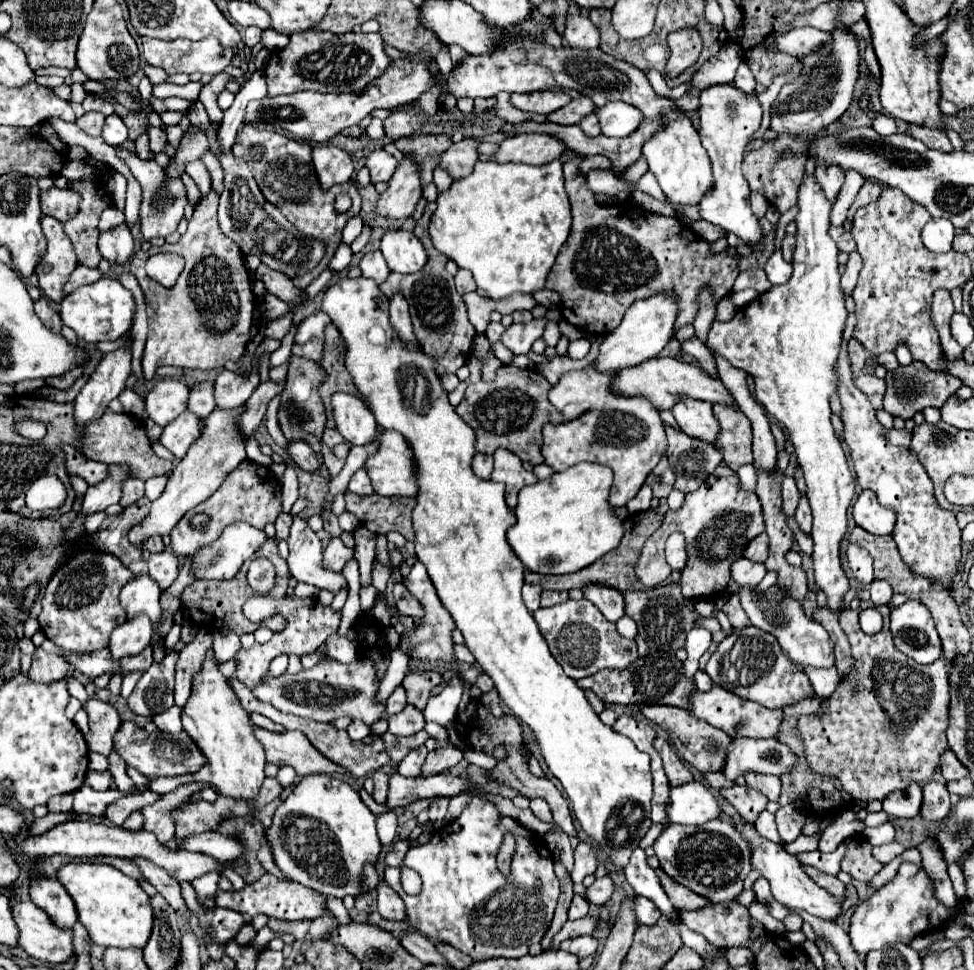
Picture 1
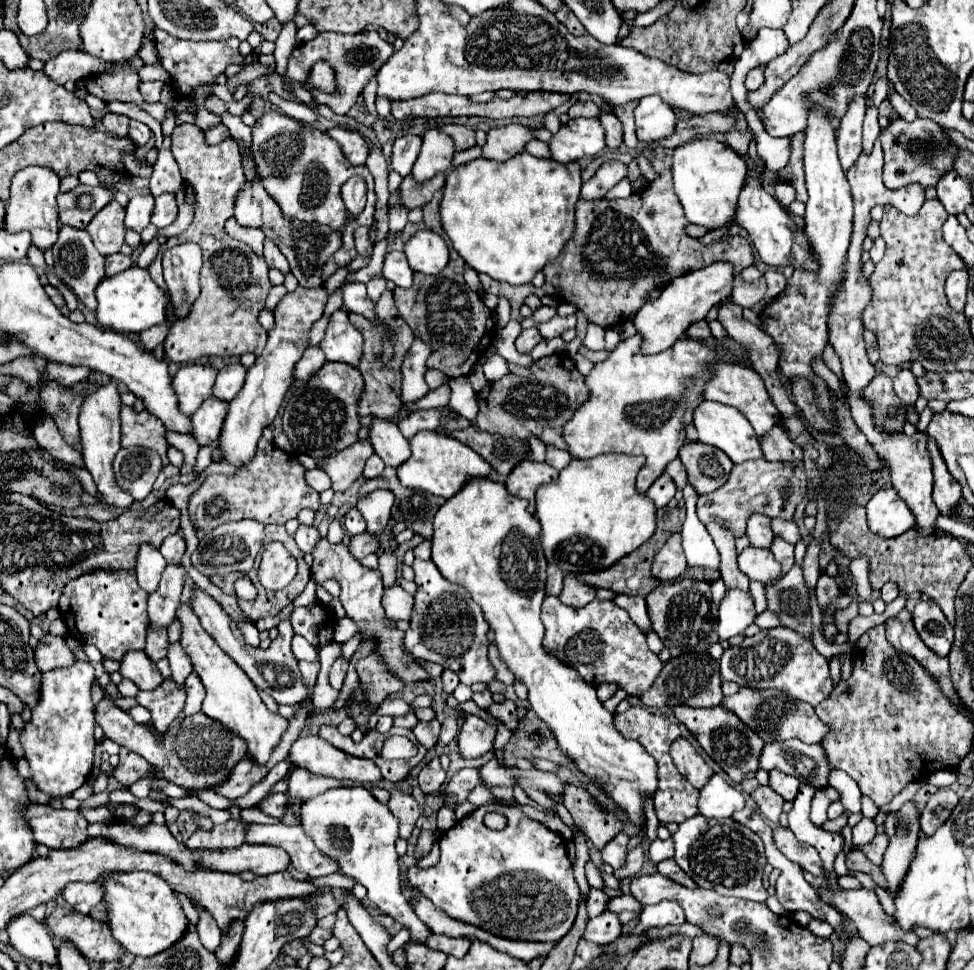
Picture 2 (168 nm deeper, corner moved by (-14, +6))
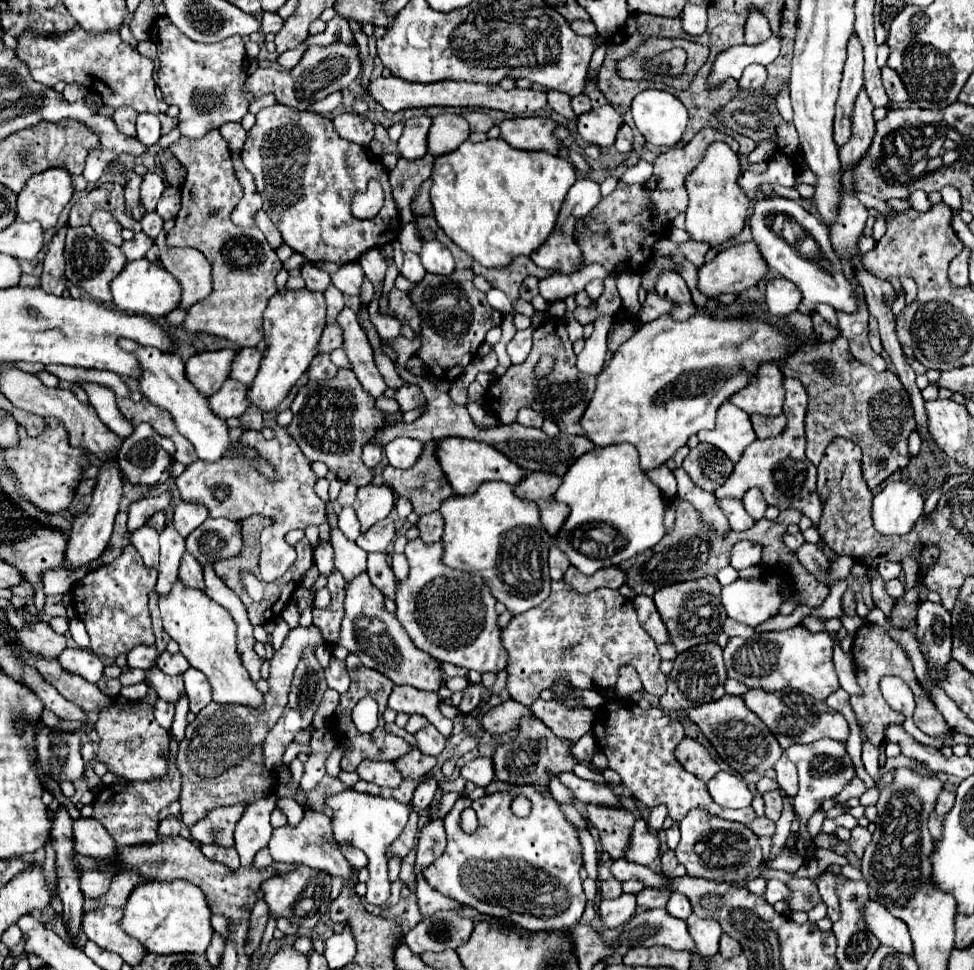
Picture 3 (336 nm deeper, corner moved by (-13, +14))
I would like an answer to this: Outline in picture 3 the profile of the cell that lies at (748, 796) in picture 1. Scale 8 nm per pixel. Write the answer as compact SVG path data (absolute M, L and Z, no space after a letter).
M769 791L763 795L765 799L765 817L771 819L771 821L777 821L781 817L781 811L783 811L783 799L781 799L781 793L779 791Z

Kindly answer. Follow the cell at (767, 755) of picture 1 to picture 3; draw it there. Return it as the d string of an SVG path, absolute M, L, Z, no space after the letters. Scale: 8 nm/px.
M821 739L821 741L809 743L809 745L791 745L787 749L787 757L797 765L799 777L803 781L803 793L797 793L793 799L797 821L799 821L799 839L801 841L813 841L813 837L807 829L809 817L817 809L821 809L823 801L831 799L843 791L843 787L857 775L855 765L847 753L847 745L833 741L833 739Z

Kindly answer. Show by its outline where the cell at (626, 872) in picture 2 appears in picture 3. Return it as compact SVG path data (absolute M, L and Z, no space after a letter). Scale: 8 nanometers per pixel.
M657 805L657 807L653 807L653 809L651 809L651 815L649 815L649 819L647 819L649 829L661 829L665 817L667 817L667 805Z

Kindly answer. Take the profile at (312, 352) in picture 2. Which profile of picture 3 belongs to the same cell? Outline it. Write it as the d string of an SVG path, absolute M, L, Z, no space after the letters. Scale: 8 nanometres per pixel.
M339 323L327 325L319 343L319 353L331 353L341 345L343 345L343 329L339 329Z

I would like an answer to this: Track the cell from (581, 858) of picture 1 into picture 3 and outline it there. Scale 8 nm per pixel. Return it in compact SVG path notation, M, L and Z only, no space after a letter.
M643 819L635 821L633 835L631 835L631 849L627 849L627 861L639 863L639 865L649 865L659 857L661 841L649 831L647 823Z

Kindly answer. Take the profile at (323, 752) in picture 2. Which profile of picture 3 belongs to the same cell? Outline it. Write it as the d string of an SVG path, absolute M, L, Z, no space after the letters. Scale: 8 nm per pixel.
M363 761L357 773L363 781L383 785L383 787L393 787L393 789L399 787L403 781L403 775L395 769L395 765L385 761Z

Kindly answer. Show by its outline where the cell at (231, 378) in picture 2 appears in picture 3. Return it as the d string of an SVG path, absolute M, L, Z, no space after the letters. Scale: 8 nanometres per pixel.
M241 349L233 361L231 377L241 383L251 383L255 379L255 373L261 365L261 351L259 349Z

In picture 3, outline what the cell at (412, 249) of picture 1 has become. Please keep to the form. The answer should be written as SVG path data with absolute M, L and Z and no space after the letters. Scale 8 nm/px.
M437 239L423 241L421 261L423 261L423 267L435 275L451 275L455 271L455 261L451 251L445 249Z

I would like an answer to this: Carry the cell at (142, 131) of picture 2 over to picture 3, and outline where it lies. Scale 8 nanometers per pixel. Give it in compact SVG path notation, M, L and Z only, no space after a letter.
M141 113L137 117L137 139L149 147L149 145L155 145L159 141L159 137L161 137L161 123L159 123L157 115Z

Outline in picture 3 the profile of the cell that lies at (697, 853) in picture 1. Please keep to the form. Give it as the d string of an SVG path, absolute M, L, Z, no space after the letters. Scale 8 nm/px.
M693 809L679 823L679 827L681 827L681 841L675 849L675 855L685 865L689 877L703 877L717 883L735 879L745 881L745 875L761 865L759 841L753 835L753 831L747 829L743 823L725 821L707 815L707 811Z

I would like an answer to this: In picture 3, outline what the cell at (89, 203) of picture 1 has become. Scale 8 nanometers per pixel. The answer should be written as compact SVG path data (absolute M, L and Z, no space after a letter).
M95 211L95 213L91 215L91 223L89 223L89 225L93 227L93 231L95 231L99 237L103 237L105 241L121 247L121 243L123 243L121 229L123 229L123 227L117 223L117 219L115 219L111 213L107 213L107 211Z

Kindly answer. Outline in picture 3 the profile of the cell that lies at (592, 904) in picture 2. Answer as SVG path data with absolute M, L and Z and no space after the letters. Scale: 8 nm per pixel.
M609 879L601 883L601 893L603 893L603 899L617 899L623 893L623 889L617 879Z

